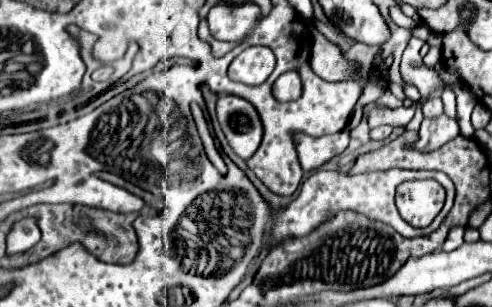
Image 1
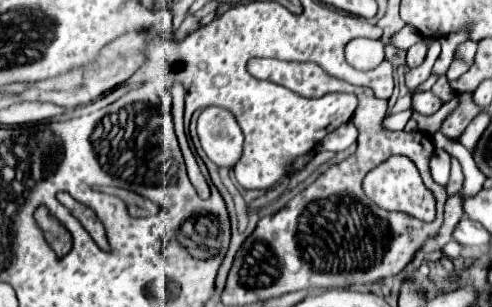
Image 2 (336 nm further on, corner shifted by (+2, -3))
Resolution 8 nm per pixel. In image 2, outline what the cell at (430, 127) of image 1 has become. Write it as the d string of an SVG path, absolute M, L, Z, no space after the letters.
M424 91L412 99L412 107L422 115L434 115L442 107L442 101L432 91Z

